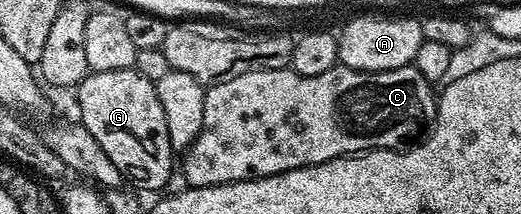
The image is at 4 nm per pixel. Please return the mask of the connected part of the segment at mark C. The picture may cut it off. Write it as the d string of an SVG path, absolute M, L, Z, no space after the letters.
M335 64L328 72L320 72L320 76L300 76L289 68L244 72L215 82L206 90L202 131L185 151L183 158L186 159L183 162L181 159L180 174L182 170L191 187L219 186L267 178L333 158L361 154L364 150L393 150L417 139L437 114L435 87L412 64L380 72L353 70Z

